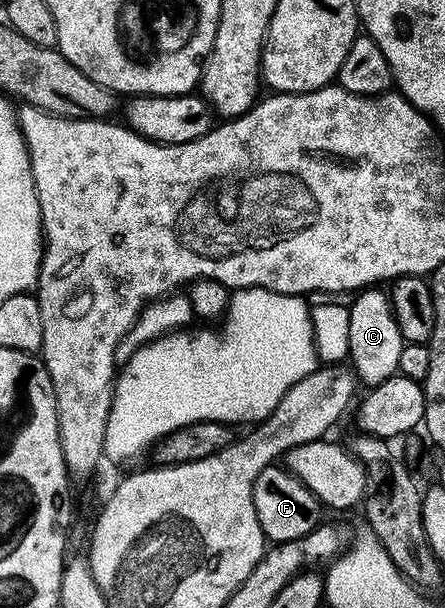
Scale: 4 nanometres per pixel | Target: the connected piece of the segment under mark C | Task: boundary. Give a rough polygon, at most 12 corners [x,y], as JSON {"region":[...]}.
{"region":[[388,291],[348,305],[348,359],[362,385],[398,375],[405,349]]}

